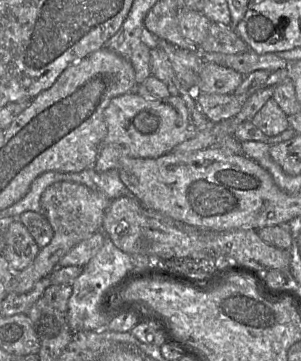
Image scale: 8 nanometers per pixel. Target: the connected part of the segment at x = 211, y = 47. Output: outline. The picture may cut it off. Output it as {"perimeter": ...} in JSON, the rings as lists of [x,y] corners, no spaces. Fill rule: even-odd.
{"perimeter":[[[211,22],[208,36],[199,46],[203,53],[235,55],[247,52],[247,44],[238,36],[232,26]]]}

